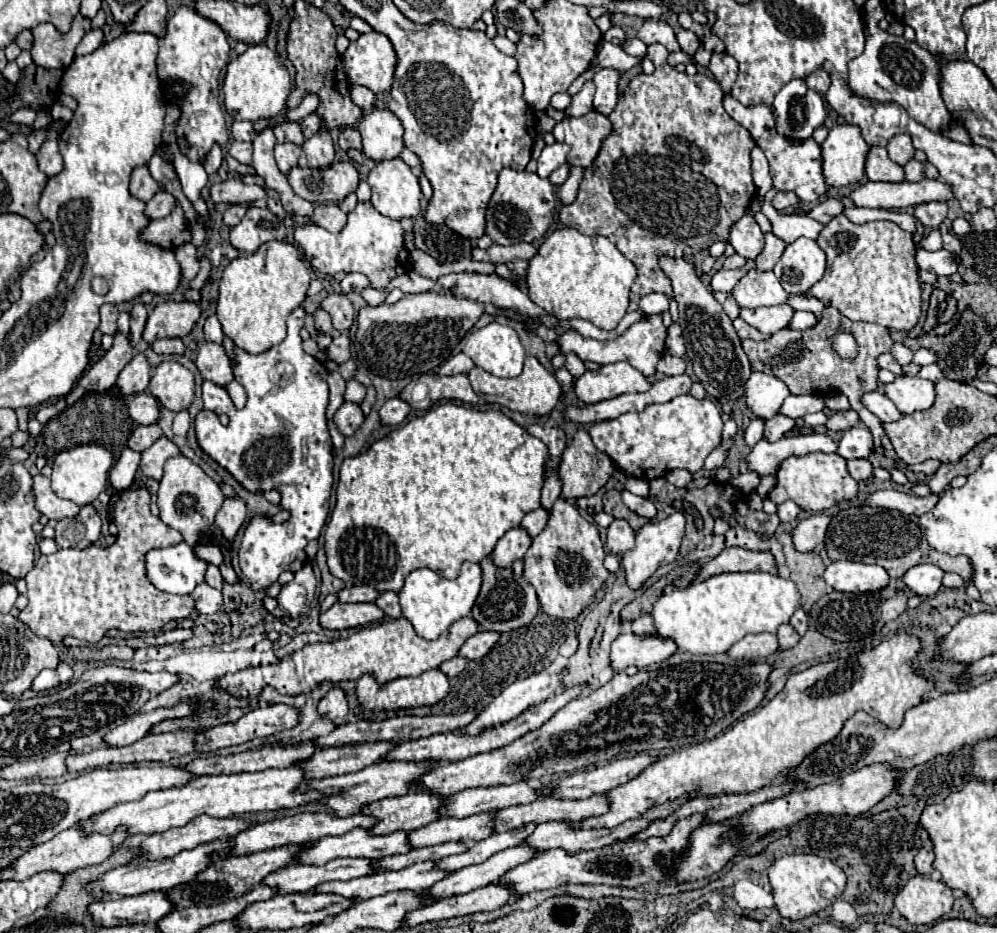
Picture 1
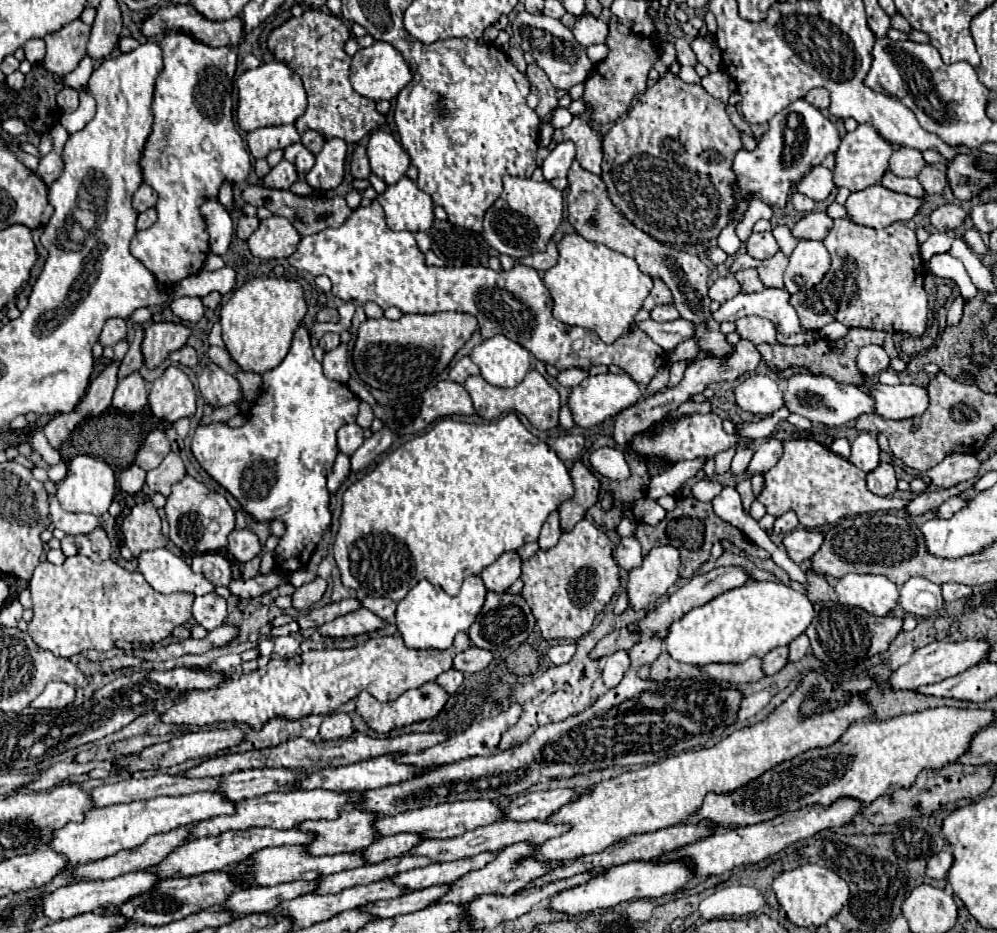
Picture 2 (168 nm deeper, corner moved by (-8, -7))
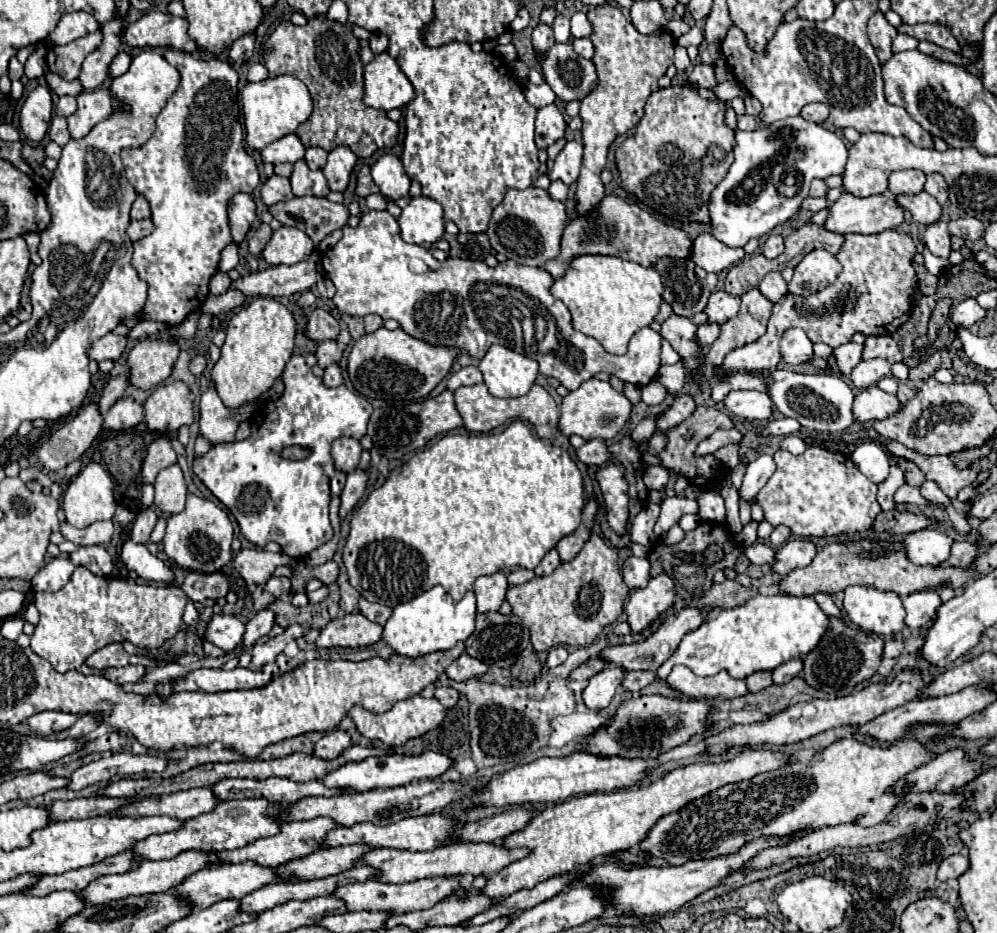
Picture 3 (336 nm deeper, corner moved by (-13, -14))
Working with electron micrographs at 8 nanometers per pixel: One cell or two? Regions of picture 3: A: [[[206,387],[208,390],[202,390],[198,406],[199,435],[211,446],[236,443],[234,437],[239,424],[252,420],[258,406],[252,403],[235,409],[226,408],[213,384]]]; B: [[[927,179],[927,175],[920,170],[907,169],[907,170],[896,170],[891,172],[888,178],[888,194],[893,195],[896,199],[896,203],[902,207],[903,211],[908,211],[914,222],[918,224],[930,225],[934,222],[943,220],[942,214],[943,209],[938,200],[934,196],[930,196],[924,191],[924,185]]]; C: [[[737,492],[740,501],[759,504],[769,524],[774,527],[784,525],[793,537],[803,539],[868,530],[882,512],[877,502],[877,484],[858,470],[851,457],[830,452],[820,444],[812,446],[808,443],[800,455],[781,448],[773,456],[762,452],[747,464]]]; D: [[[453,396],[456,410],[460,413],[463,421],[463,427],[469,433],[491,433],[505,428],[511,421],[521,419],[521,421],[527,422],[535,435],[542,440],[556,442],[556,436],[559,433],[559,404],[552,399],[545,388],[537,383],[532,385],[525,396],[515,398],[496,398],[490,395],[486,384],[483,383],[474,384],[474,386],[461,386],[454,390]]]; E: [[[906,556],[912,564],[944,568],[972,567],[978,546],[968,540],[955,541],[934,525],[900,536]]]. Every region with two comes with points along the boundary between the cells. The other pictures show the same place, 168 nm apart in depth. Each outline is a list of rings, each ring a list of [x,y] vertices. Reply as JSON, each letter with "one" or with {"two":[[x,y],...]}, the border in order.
{"A":"one","B":{"two":[[923,191],[908,194],[894,196]]},"C":{"two":[[773,456],[775,469],[757,492],[754,501]]},"D":"one","E":{"two":[[955,541],[950,547],[948,556],[938,565]]}}

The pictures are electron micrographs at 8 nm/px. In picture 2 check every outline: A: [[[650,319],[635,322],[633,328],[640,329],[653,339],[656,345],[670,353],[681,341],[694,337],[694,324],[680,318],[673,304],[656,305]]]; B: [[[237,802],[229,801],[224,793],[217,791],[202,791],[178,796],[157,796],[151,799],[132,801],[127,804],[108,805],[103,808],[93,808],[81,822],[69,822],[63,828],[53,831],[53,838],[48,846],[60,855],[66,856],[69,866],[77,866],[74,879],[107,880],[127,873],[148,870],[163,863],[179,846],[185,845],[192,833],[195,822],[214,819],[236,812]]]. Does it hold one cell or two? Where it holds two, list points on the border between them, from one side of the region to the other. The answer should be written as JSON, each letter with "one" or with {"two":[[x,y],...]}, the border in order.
{"A":{"two":[[680,318],[668,321],[650,319]]},"B":{"two":[[191,826],[183,825],[167,832],[153,834],[137,846],[77,866]]}}

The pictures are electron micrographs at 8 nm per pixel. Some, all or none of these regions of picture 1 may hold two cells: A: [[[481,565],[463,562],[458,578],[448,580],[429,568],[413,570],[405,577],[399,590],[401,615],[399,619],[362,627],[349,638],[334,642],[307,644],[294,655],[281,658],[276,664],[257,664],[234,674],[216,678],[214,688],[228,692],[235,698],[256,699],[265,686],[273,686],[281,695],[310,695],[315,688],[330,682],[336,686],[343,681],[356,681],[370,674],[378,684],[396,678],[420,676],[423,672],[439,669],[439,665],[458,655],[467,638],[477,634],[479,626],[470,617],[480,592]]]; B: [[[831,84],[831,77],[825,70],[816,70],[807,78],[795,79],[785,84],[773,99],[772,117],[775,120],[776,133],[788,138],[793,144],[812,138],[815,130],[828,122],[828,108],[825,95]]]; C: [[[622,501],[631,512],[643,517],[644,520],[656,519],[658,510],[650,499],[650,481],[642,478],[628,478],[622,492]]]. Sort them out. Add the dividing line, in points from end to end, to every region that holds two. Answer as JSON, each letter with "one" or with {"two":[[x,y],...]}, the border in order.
{"A":{"two":[[469,616],[460,617],[435,639],[431,640],[418,635],[402,617]]},"B":{"two":[[804,78],[804,83],[810,89],[824,97]]},"C":{"two":[[625,489],[642,497],[649,497]]}}

